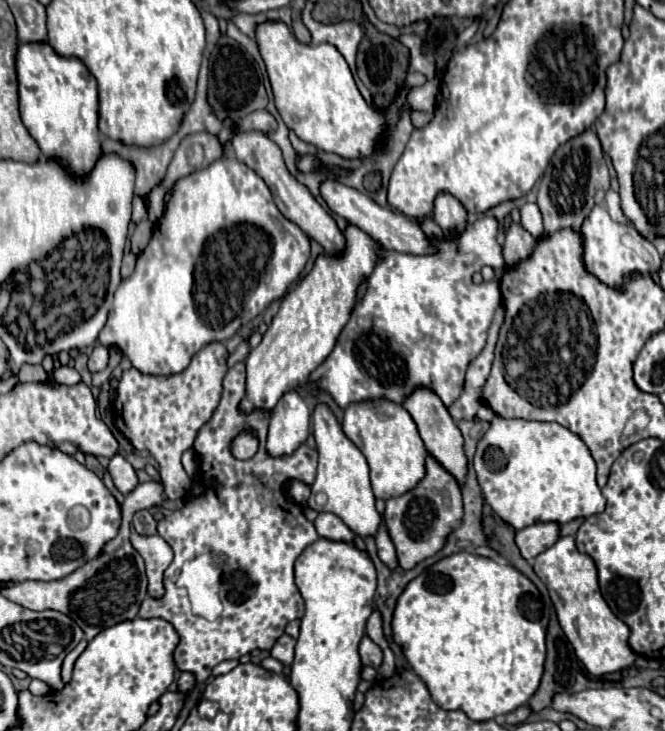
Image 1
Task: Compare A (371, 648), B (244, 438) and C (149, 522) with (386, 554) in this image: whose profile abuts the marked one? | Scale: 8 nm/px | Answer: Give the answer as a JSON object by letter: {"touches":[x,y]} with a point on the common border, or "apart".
{"A":"apart","B":"apart","C":"apart"}

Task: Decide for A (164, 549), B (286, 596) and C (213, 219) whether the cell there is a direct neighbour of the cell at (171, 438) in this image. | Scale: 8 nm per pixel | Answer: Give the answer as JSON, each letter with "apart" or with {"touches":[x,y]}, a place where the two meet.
{"A":"apart","B":{"touches":[214,410]},"C":{"touches":[181,371]}}

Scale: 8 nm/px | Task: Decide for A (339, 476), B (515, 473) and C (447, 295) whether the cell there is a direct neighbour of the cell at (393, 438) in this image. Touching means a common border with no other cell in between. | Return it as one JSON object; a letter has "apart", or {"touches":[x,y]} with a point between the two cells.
{"A":{"touches":[364,457]},"B":"apart","C":{"touches":[375,401]}}

